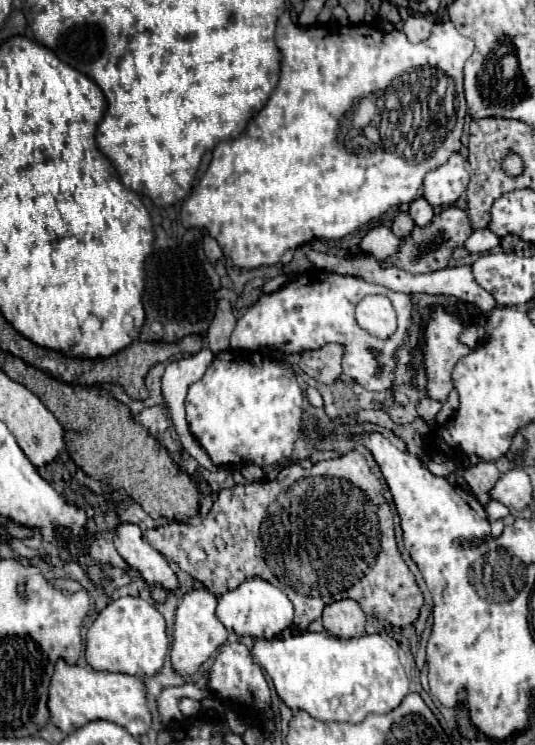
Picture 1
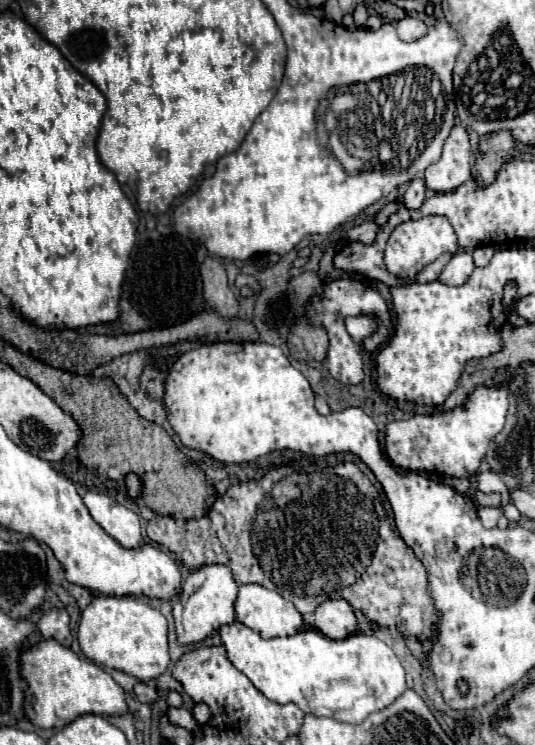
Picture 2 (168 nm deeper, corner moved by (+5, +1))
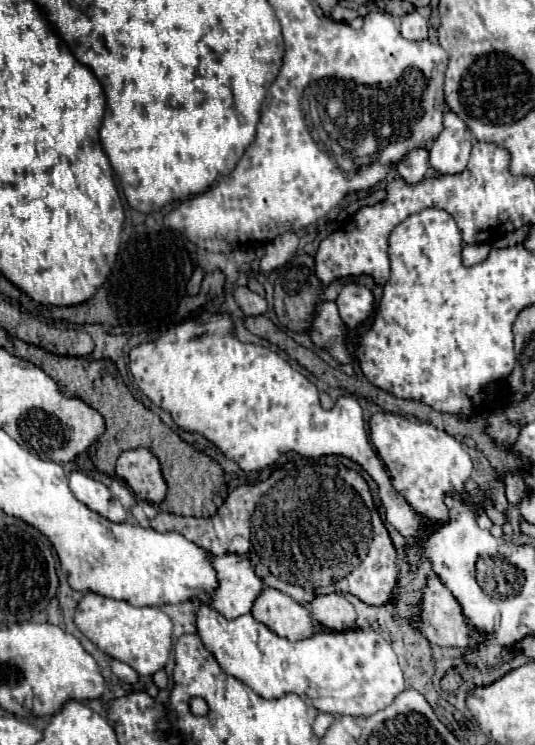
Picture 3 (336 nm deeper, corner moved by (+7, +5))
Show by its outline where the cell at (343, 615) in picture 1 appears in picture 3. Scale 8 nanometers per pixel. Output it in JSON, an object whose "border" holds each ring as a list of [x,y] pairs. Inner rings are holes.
{"border":[[[342,594],[316,596],[310,602],[310,614],[330,630],[350,630],[356,622],[356,610]]]}

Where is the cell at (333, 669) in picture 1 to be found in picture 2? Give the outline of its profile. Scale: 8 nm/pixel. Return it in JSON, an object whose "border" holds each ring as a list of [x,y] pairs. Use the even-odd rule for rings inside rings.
{"border":[[[240,622],[220,628],[218,634],[224,642],[224,648],[226,648],[232,664],[240,672],[244,672],[250,678],[250,682],[256,688],[260,688],[260,692],[264,692],[264,696],[268,696],[268,700],[278,702],[278,704],[292,702],[306,714],[328,716],[328,718],[334,718],[338,722],[348,722],[348,724],[360,724],[368,714],[390,706],[406,690],[404,668],[402,668],[400,660],[376,636],[352,634],[344,640],[332,640],[328,636],[322,636],[322,632],[318,632],[318,630],[306,630],[306,632],[298,632],[292,636],[266,640]]]}

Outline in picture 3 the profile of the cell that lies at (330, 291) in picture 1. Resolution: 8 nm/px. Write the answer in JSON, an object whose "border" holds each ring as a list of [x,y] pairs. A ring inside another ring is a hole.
{"border":[[[346,284],[336,300],[340,316],[348,328],[356,328],[364,322],[372,310],[374,296],[366,286],[360,284]]]}

